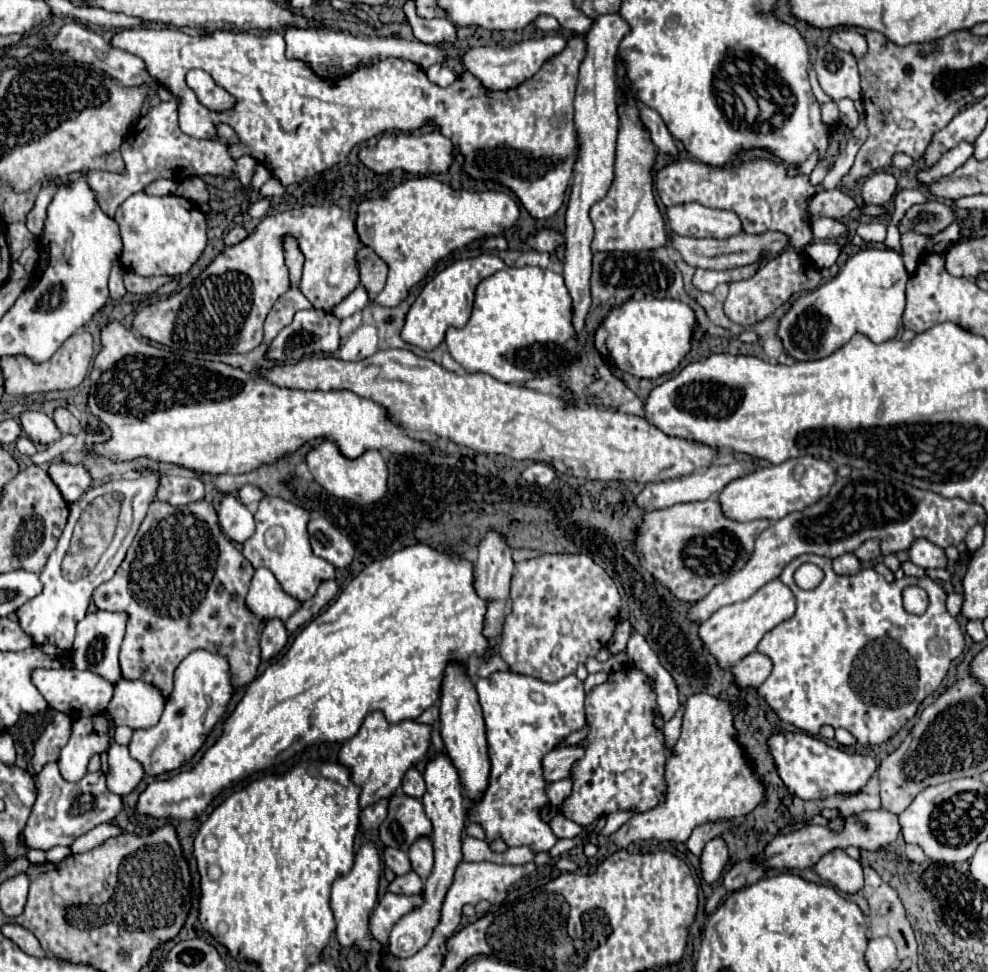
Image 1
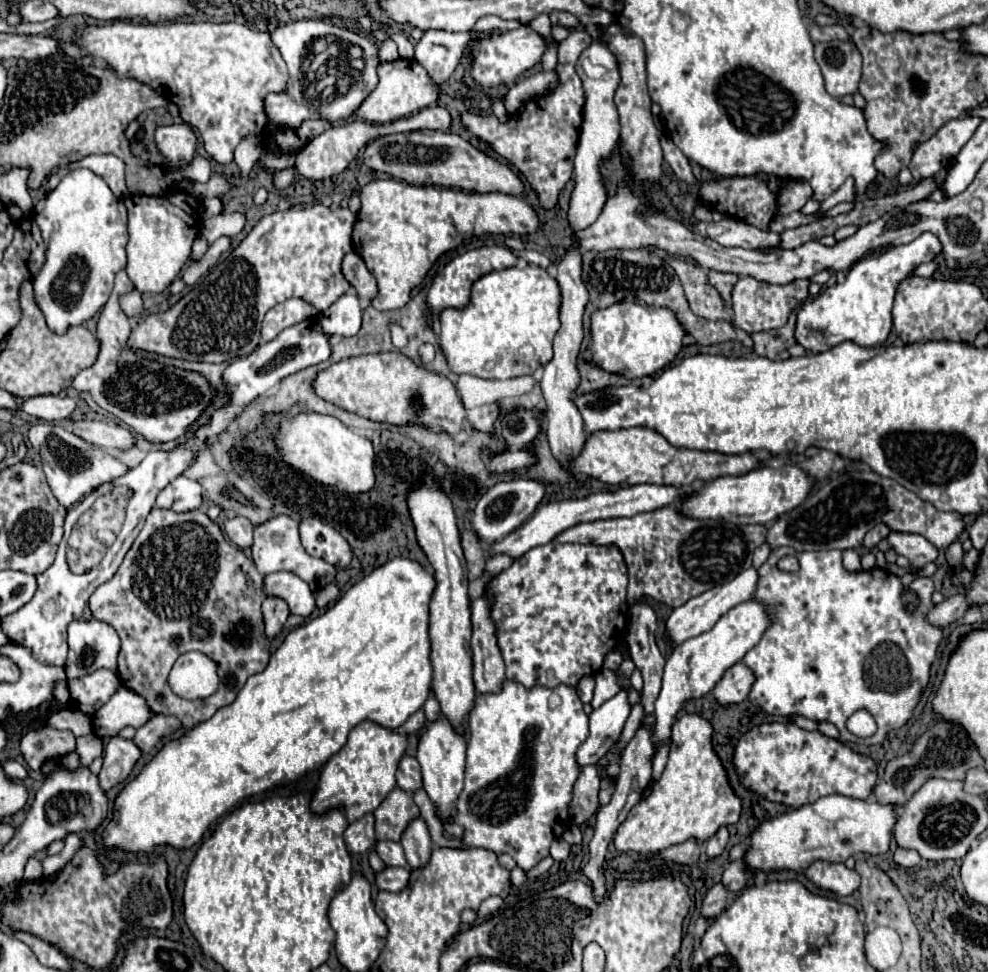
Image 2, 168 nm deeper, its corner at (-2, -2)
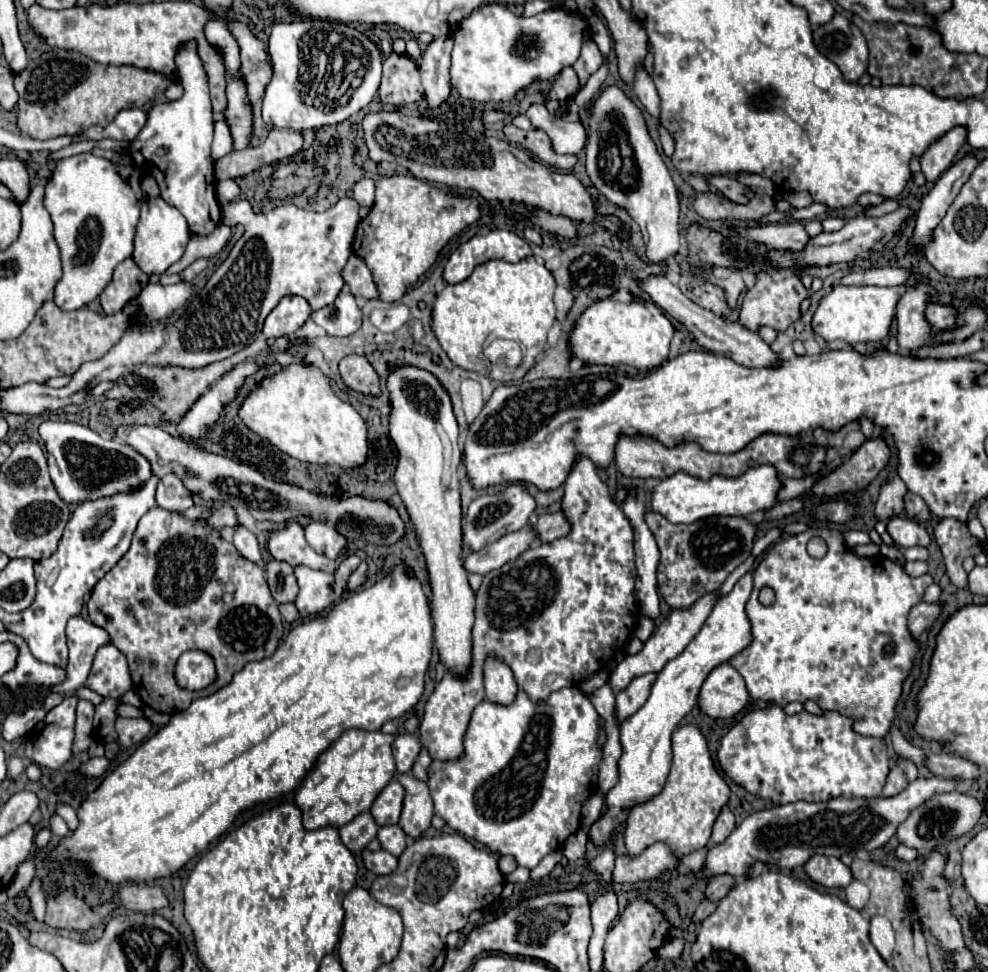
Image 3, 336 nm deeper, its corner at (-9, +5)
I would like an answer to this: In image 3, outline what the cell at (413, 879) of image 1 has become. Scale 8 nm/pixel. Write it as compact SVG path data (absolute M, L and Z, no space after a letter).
M364 850L362 852L362 862L374 874L390 874L398 866L398 858L392 856L390 852L386 852L386 850L378 850L378 852Z

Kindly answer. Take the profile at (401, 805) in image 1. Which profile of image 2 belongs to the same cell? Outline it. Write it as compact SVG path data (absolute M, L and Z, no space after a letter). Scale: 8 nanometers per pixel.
M395 787L373 815L377 841L401 841L403 831L419 817L419 807L415 805L411 793L407 795L403 789Z

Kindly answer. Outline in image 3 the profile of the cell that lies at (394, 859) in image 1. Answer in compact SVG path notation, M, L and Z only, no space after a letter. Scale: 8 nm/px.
M382 826L382 828L378 828L376 838L380 840L382 848L394 856L400 856L406 848L406 834L400 826Z

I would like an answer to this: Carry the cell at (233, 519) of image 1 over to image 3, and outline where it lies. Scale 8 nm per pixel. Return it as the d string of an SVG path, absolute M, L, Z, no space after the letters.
M236 526L236 532L234 532L234 546L236 550L250 562L254 564L260 564L260 546L258 546L258 540L256 536L246 530L244 526Z

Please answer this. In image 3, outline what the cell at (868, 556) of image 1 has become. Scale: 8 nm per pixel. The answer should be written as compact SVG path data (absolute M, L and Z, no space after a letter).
M890 472L888 478L890 478L890 482L882 484L882 490L880 490L880 496L876 502L876 518L884 520L884 522L898 516L904 510L902 498L908 492L906 484L898 478L896 472Z

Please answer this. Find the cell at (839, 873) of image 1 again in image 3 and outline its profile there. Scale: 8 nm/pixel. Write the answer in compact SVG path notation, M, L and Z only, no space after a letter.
M818 856L810 858L810 862L804 864L804 872L810 876L812 882L822 884L826 888L838 888L848 886L852 882L852 872L848 866L844 866L838 858Z

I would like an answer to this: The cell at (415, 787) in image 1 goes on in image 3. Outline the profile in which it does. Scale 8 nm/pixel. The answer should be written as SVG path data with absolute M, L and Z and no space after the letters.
M396 734L392 742L392 754L396 760L398 772L410 772L412 764L420 752L420 742L412 734Z

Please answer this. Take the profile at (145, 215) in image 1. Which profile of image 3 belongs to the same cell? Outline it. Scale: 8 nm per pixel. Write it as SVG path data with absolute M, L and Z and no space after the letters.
M148 198L142 202L142 214L140 222L136 226L136 238L134 238L134 262L140 266L146 274L162 274L170 264L178 262L186 250L186 244L190 240L186 218L170 204L166 204L162 198Z

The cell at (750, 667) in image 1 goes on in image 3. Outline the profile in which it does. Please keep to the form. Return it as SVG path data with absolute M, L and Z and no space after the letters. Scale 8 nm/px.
M728 662L716 666L698 694L698 708L710 718L732 718L748 702L748 690L744 678Z

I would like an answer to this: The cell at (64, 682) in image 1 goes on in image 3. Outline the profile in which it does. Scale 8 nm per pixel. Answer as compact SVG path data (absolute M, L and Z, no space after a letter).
M114 644L100 646L86 686L104 698L122 698L132 688L126 656Z

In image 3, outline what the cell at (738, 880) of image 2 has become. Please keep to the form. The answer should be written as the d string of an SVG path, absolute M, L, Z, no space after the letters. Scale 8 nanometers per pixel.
M716 876L716 878L712 878L710 882L708 882L708 886L706 886L706 898L710 900L710 902L720 902L726 894L728 894L728 890L730 890L730 886L734 884L734 878L732 876Z

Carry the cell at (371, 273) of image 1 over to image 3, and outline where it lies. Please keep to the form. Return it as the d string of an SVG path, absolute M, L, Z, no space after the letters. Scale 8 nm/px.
M356 254L350 256L348 264L344 266L342 276L344 276L346 286L350 288L350 292L352 292L356 298L358 298L358 296L360 296L360 298L366 298L366 300L378 298L378 290L376 290L376 284L374 284L374 280L372 280L372 274L370 274L370 270L366 268L366 264L364 264Z

